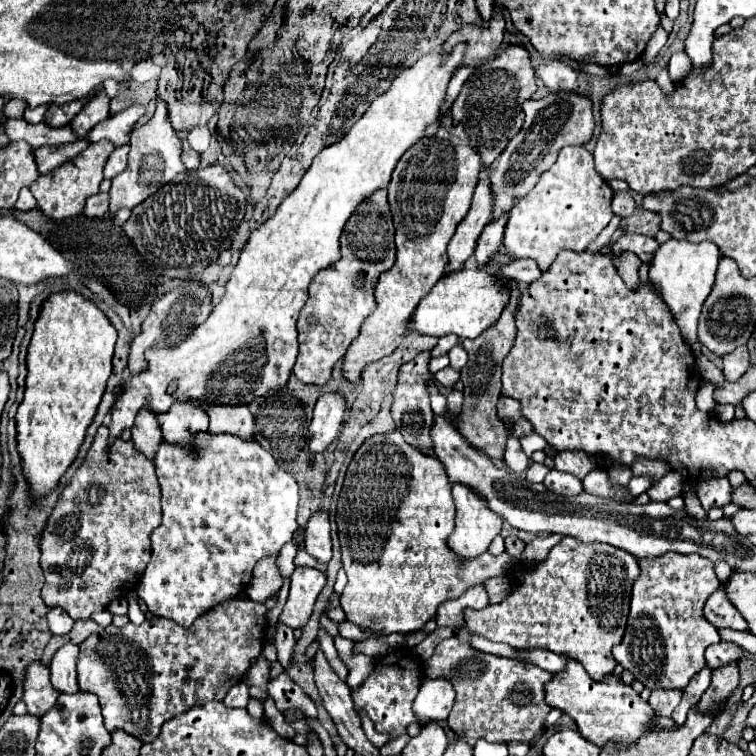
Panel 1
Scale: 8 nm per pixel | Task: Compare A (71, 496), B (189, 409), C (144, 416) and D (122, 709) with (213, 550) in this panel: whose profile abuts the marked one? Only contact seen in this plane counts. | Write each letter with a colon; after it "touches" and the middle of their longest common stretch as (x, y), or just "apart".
A: touches (156, 526)
B: touches (191, 439)
C: touches (156, 449)
D: touches (195, 619)

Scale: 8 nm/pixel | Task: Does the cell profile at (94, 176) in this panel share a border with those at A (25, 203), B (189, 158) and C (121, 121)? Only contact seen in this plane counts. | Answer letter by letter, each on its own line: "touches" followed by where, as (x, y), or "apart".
A: touches (33, 196)
B: apart
C: touches (104, 139)

